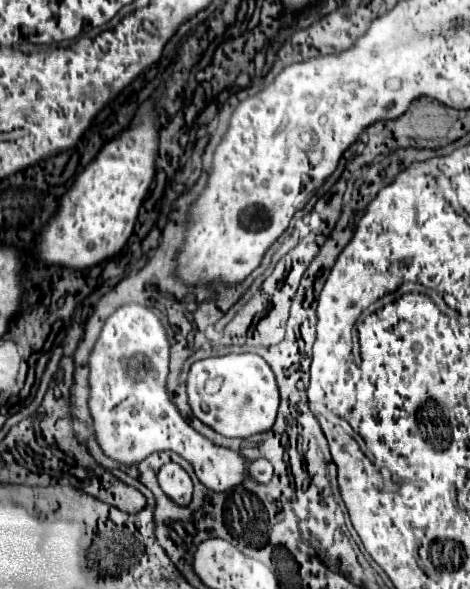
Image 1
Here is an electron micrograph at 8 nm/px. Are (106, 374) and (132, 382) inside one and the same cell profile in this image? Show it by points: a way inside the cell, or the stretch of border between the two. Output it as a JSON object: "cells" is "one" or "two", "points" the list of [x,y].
{"cells":"one","points":[[119,376]]}

